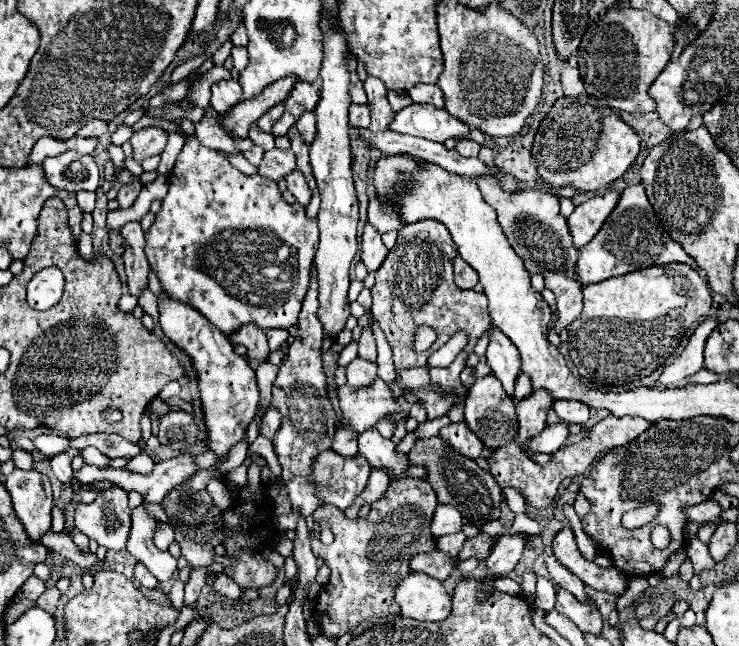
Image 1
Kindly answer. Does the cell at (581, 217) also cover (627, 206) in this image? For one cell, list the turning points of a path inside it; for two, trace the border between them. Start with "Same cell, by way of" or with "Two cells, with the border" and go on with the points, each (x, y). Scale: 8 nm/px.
Two cells, with the border (579, 249), (582, 249), (588, 242), (591, 242), (592, 238), (600, 231), (604, 222), (616, 207), (620, 199), (620, 193)

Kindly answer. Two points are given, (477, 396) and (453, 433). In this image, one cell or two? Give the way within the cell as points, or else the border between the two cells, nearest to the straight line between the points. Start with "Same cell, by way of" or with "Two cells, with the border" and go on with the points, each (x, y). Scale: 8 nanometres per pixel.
Two cells, with the border (464, 421), (468, 425), (469, 431), (472, 431), (474, 434), (476, 434), (476, 436), (478, 436), (478, 438), (484, 443), (486, 451)

